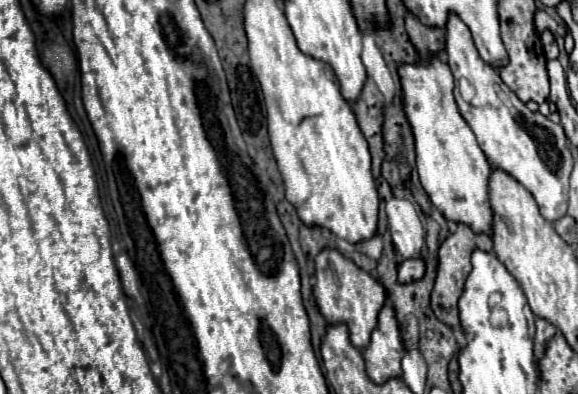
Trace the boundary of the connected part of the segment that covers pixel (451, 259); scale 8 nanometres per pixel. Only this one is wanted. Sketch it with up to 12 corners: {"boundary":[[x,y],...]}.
{"boundary":[[458,224],[438,250],[432,310],[458,324],[458,298],[472,250],[492,250],[488,234]]}

